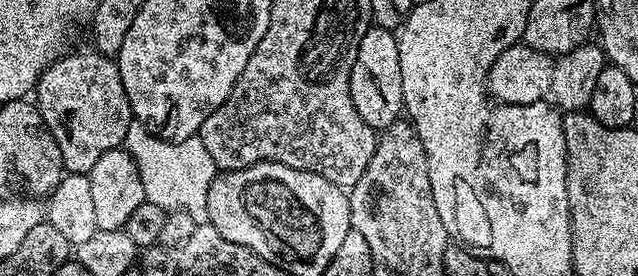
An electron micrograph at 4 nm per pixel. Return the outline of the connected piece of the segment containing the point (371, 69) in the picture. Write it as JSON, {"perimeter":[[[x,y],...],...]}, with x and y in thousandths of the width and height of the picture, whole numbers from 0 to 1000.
{"perimeter":[[[585,87],[574,130],[567,130],[567,159],[561,159],[561,203],[549,261],[549,348],[555,362],[555,391],[561,391],[561,420],[567,420],[583,471],[602,471],[629,424],[633,399],[630,232],[624,217],[624,138],[616,112]]]}

